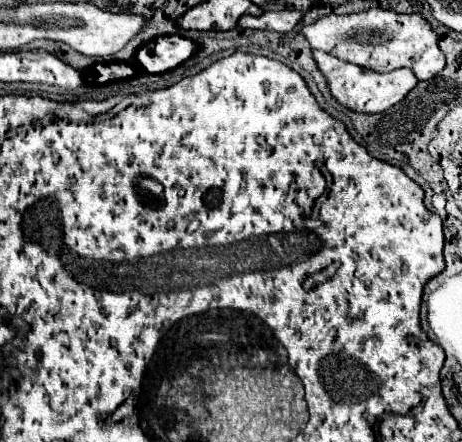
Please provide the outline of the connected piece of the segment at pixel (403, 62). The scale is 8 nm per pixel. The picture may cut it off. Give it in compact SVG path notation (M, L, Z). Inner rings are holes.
M371 7L349 15L327 15L317 23L303 27L303 33L313 49L327 51L343 61L373 69L393 71L409 67L419 81L437 77L445 69L445 55L437 45L437 35L419 15L401 15L383 7Z

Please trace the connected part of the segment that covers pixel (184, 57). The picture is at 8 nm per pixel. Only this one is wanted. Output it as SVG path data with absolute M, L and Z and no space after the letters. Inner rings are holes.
M163 35L139 49L137 63L149 73L165 73L195 57L199 49L199 43L181 35Z

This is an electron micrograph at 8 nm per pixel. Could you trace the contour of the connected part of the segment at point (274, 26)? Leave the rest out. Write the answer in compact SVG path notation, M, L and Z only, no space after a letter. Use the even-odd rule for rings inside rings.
M281 9L281 11L265 11L265 13L259 15L259 17L243 15L243 17L239 19L239 27L289 33L289 31L293 31L301 21L303 21L303 13L301 13L301 11Z

